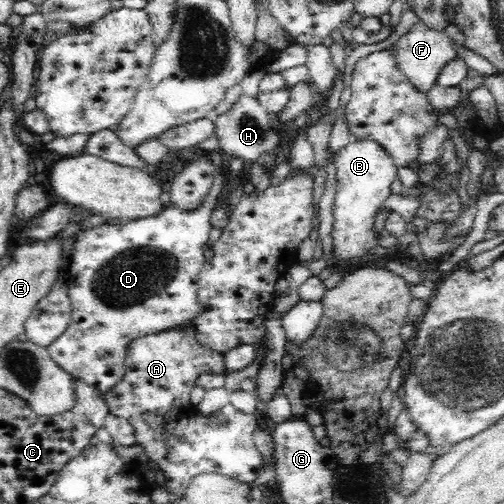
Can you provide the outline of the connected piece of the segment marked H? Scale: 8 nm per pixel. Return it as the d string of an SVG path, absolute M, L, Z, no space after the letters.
M242 94L228 109L215 118L215 133L219 148L242 161L256 162L262 154L274 154L280 146L280 133L272 126L272 120L257 98Z

